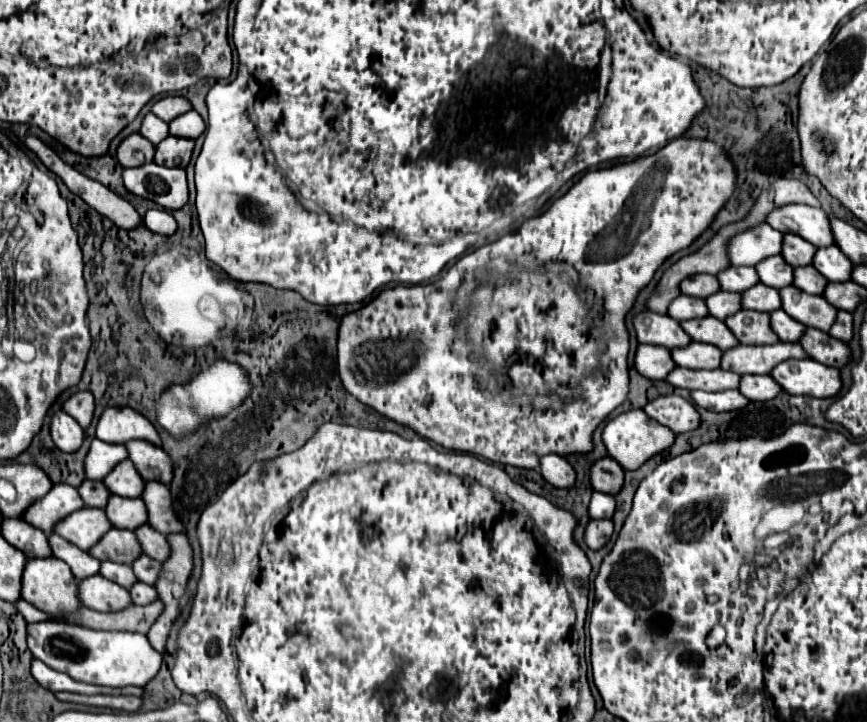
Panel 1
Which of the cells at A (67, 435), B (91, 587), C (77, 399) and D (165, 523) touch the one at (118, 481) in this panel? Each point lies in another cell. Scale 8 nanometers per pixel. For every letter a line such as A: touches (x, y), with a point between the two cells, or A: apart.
A: apart
B: apart
C: apart
D: touches (143, 489)

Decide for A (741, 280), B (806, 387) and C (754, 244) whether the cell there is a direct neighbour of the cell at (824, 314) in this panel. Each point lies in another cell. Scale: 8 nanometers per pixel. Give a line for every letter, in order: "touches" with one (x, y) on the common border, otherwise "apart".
A: apart
B: apart
C: apart

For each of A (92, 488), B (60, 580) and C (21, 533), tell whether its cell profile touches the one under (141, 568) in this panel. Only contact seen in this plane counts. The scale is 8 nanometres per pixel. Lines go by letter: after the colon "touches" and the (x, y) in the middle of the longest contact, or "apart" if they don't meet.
A: apart
B: apart
C: apart

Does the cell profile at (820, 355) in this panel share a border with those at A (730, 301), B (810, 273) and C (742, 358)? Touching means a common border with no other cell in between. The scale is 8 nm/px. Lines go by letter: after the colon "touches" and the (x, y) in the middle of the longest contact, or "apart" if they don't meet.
A: apart
B: apart
C: touches (803, 349)

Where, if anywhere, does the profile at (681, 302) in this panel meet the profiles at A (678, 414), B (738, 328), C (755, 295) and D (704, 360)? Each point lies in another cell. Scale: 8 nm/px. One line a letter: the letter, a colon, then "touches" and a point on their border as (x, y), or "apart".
A: apart
B: apart
C: apart
D: apart

